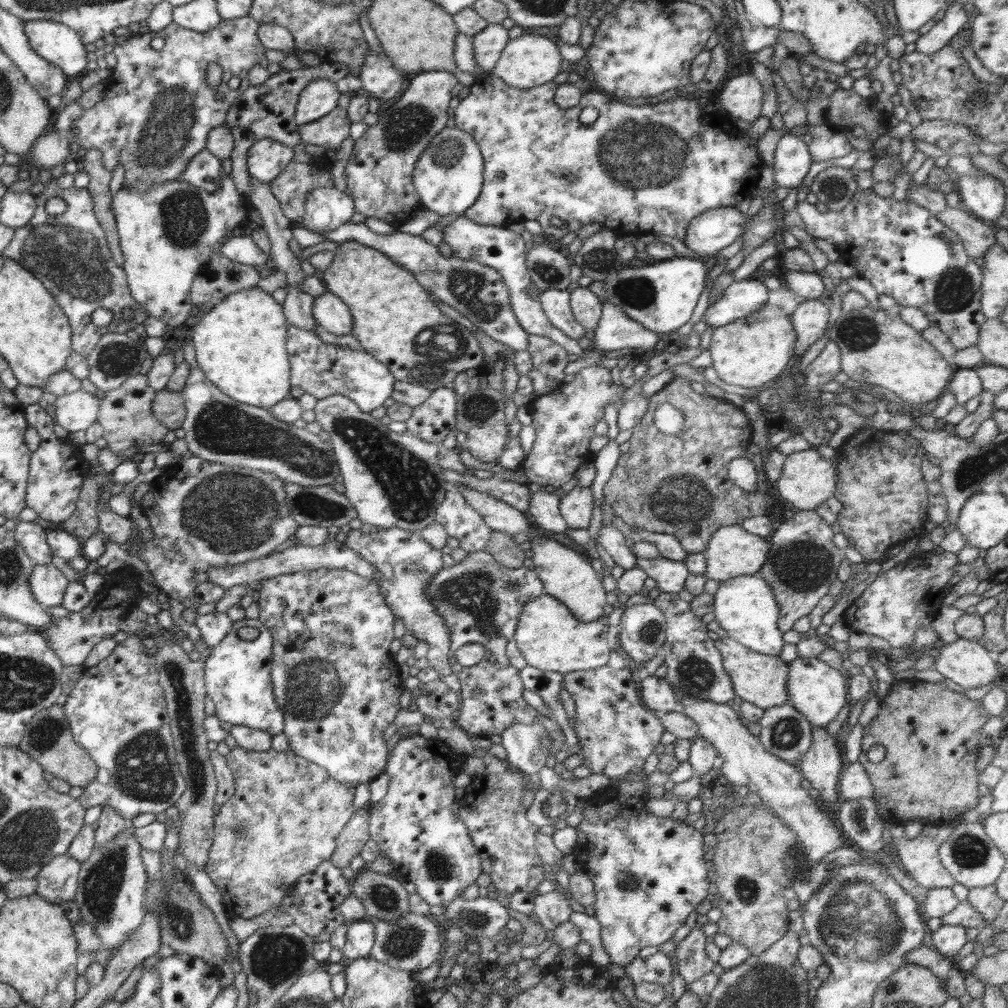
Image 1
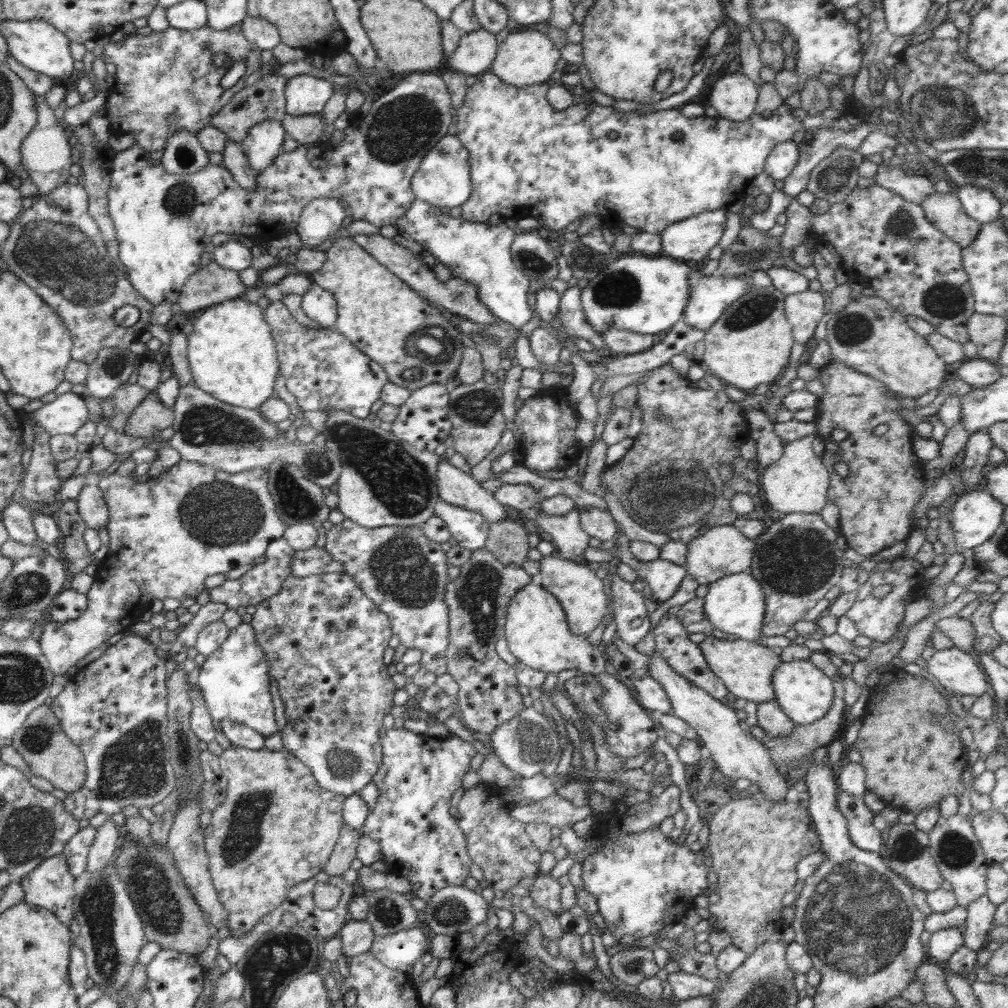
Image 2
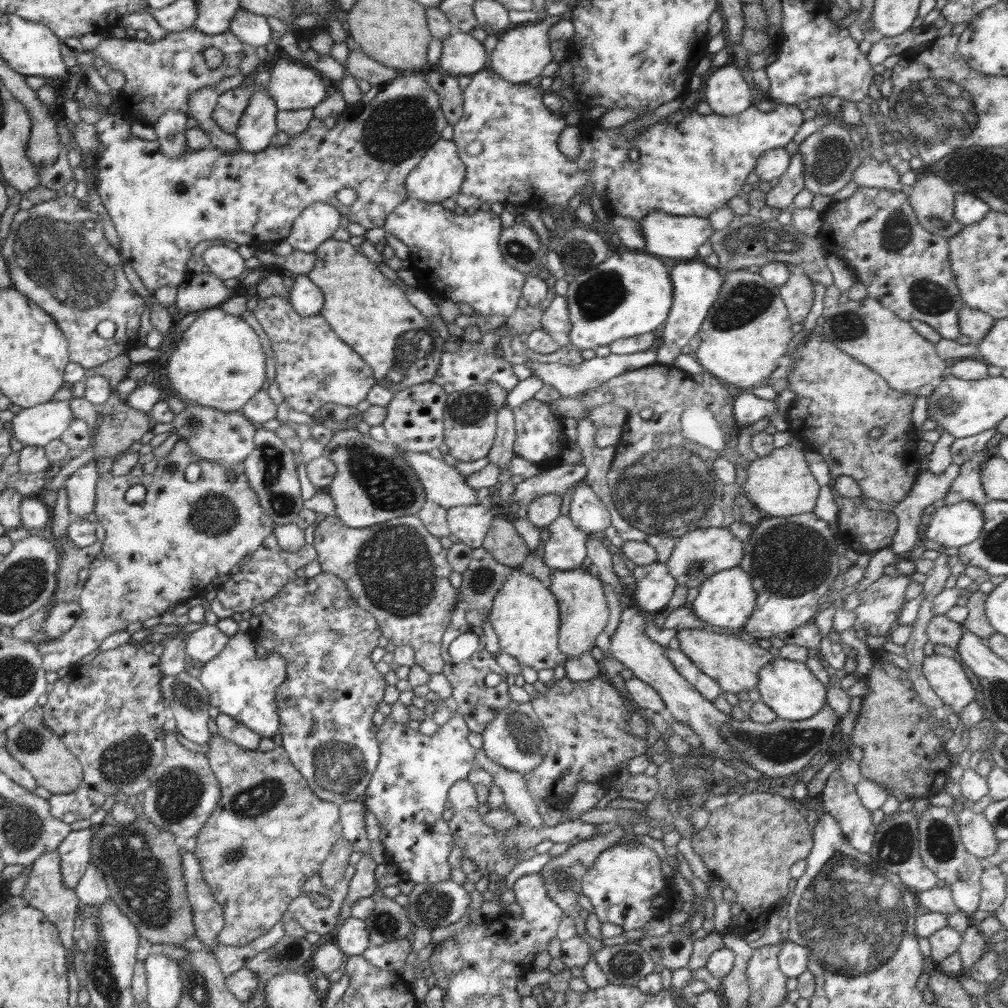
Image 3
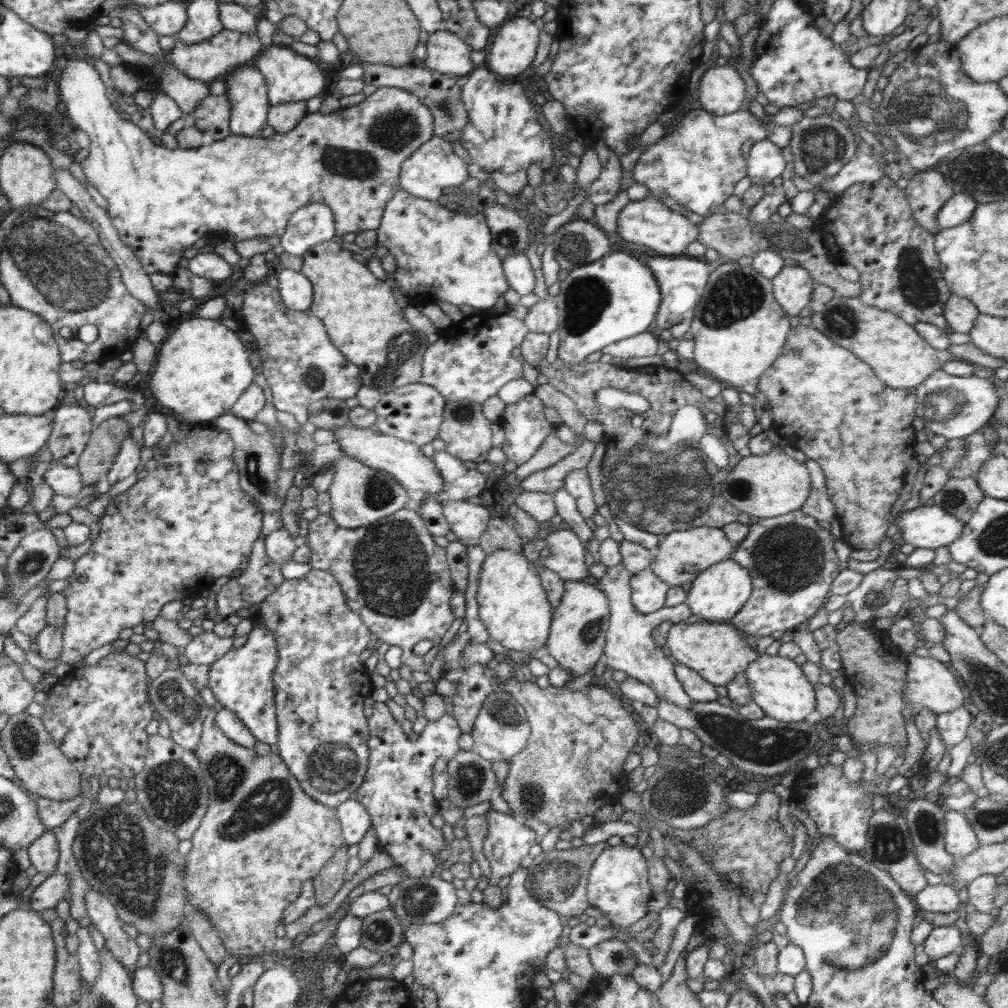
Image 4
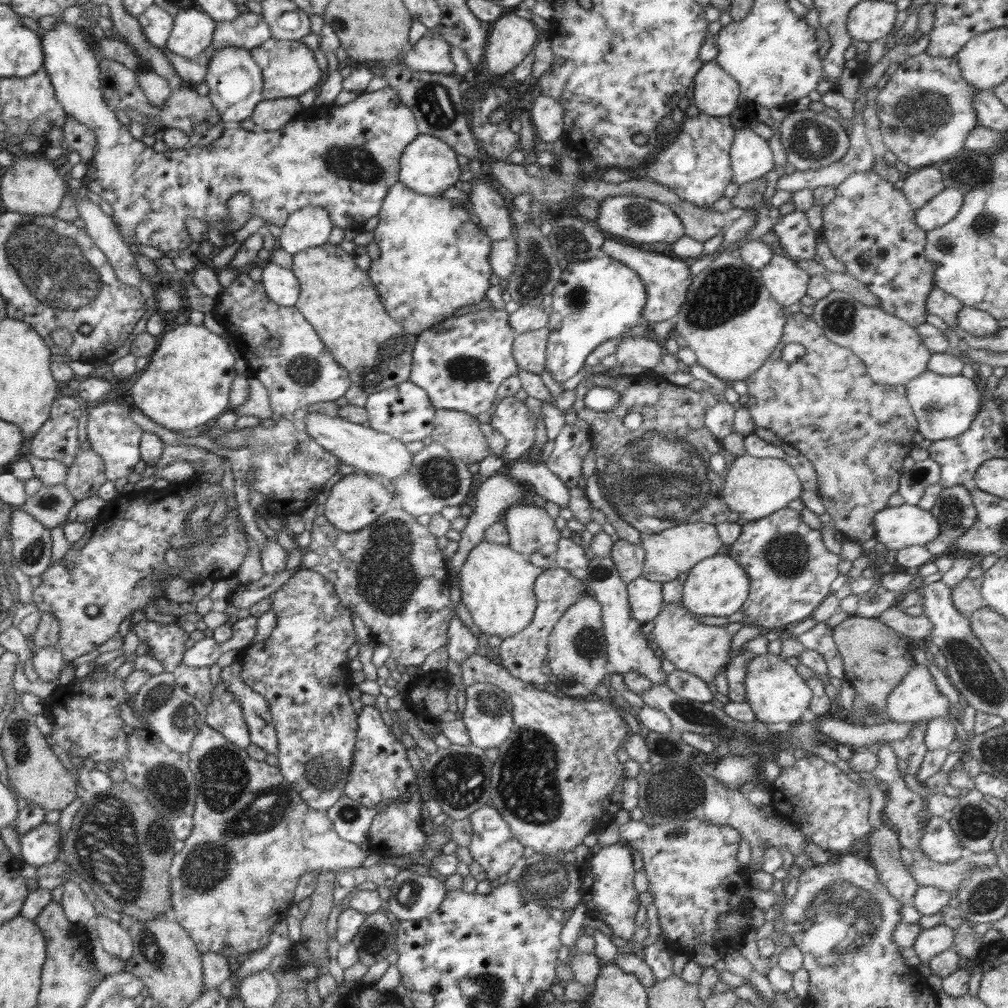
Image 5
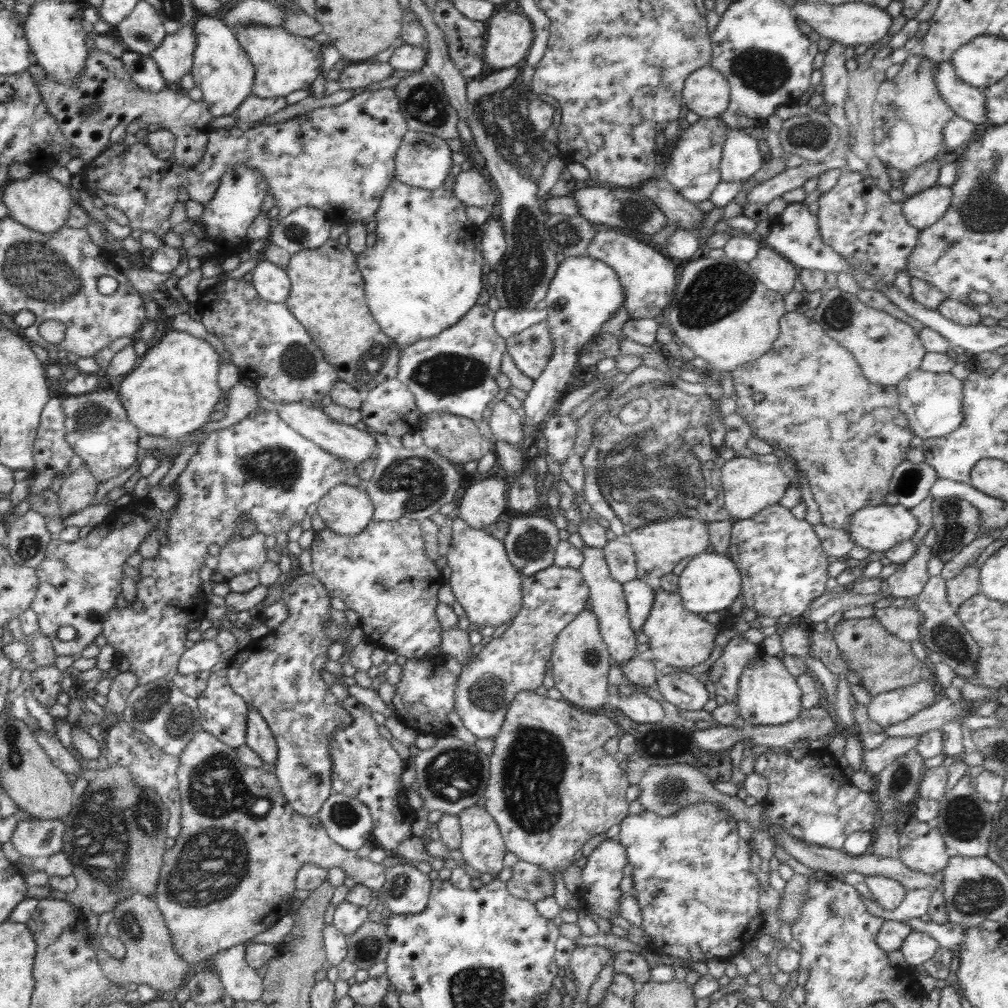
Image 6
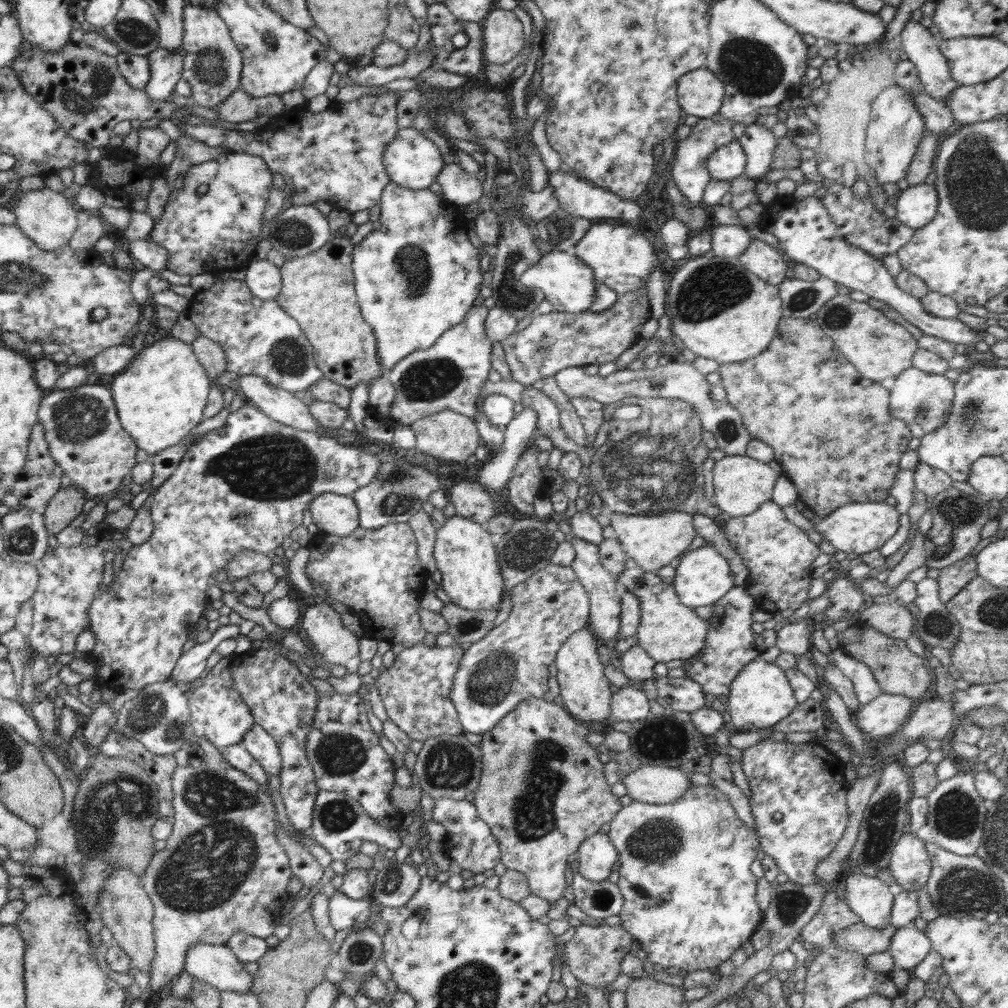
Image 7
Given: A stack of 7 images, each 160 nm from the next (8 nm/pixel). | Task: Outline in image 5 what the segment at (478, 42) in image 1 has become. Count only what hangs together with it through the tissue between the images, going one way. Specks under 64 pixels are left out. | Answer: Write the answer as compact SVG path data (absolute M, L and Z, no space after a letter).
M422 37L400 62L416 71L454 74L450 59L450 44L443 37Z

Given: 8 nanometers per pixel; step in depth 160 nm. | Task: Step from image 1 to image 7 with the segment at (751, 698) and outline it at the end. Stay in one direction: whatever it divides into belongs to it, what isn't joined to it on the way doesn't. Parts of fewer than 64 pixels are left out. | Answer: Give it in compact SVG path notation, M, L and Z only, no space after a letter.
M630 562L617 577L628 592L634 593L640 603L640 624L637 637L640 647L656 663L672 660L688 661L704 649L708 621L696 615L692 607L679 601L674 587L664 582L655 572L643 571L636 562Z

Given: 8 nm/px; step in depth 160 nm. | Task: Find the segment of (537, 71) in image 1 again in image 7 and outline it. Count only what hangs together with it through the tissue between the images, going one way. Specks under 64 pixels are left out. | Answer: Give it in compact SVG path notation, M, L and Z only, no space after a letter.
M491 10L482 20L485 63L510 62L529 40L524 39L522 23L511 10Z

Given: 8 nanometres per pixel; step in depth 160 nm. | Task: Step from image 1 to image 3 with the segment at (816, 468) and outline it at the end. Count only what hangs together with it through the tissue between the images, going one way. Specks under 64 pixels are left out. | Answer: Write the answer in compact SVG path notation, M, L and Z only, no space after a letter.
M793 438L785 447L775 448L772 454L746 464L746 480L741 484L741 492L766 516L787 517L813 512L819 495L819 484L809 469L804 448L803 440Z

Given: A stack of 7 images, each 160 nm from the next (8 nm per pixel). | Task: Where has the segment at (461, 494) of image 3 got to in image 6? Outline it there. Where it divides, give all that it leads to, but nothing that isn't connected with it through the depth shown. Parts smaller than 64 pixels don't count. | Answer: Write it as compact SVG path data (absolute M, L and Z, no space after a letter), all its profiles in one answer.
M301 402L278 403L274 409L281 419L290 425L290 428L317 444L328 454L334 454L342 460L348 460L357 465L372 456L378 458L380 451L378 451L376 439L367 430L359 430L354 425L342 424L340 421L330 418L322 409L308 407Z

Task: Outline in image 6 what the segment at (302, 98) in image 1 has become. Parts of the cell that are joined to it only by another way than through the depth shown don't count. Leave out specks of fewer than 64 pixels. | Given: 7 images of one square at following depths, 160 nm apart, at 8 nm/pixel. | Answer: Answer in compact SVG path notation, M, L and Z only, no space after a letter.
M246 25L235 30L236 38L252 62L255 73L251 93L261 99L283 96L295 90L309 90L323 70L323 50L313 38L290 34L284 27Z

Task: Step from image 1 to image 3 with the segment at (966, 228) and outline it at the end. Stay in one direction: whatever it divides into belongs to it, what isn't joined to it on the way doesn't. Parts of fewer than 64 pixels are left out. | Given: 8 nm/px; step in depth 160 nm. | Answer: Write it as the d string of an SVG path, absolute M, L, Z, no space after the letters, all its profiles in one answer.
M920 178L908 192L908 199L922 228L948 240L965 226L954 217L956 193L942 178Z

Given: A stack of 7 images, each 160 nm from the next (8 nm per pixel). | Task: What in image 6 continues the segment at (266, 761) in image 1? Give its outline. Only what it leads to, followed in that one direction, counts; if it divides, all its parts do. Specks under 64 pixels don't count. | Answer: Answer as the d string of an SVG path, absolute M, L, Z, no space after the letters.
M202 730L179 756L177 777L180 786L181 831L175 844L163 854L163 865L152 899L163 914L172 935L173 949L190 965L207 960L214 953L246 943L265 932L286 914L294 902L297 872L302 865L338 867L356 883L380 891L387 863L374 863L336 844L317 816L298 814L280 791L277 776L239 761L237 752Z

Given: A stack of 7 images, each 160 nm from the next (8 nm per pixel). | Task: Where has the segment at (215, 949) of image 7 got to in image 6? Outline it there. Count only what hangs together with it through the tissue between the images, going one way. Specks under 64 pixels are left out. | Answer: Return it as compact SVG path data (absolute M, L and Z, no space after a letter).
M246 943L214 953L208 962L226 991L234 1001L261 1000L263 980L250 968L245 959Z

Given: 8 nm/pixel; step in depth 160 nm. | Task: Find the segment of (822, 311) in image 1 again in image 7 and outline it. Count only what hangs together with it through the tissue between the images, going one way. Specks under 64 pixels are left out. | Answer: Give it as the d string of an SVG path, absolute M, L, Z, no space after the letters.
M752 240L749 248L746 248L746 252L738 260L746 270L753 272L768 284L779 286L786 278L788 260L783 253L771 248L762 240Z

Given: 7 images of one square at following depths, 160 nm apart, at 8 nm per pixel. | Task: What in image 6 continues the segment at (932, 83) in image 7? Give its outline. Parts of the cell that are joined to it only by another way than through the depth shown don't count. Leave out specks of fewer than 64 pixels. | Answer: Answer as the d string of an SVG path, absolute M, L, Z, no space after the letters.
M951 61L937 62L934 75L942 100L960 118L981 126L990 125L986 116L986 97L983 88L966 84L956 73Z

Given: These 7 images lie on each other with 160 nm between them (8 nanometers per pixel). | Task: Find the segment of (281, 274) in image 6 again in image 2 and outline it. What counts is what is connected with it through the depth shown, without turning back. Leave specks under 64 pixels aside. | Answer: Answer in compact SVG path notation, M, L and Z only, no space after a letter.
M316 283L301 296L302 311L322 327L333 327L338 320L338 307L334 295Z

